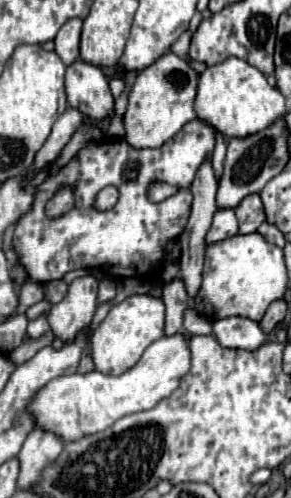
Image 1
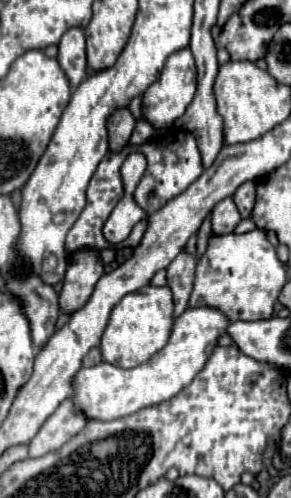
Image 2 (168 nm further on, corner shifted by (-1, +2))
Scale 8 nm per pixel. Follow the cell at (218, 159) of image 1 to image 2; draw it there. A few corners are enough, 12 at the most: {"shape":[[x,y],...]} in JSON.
{"shape":[[168,56],[144,92],[144,118],[172,126],[196,94],[194,56]]}

